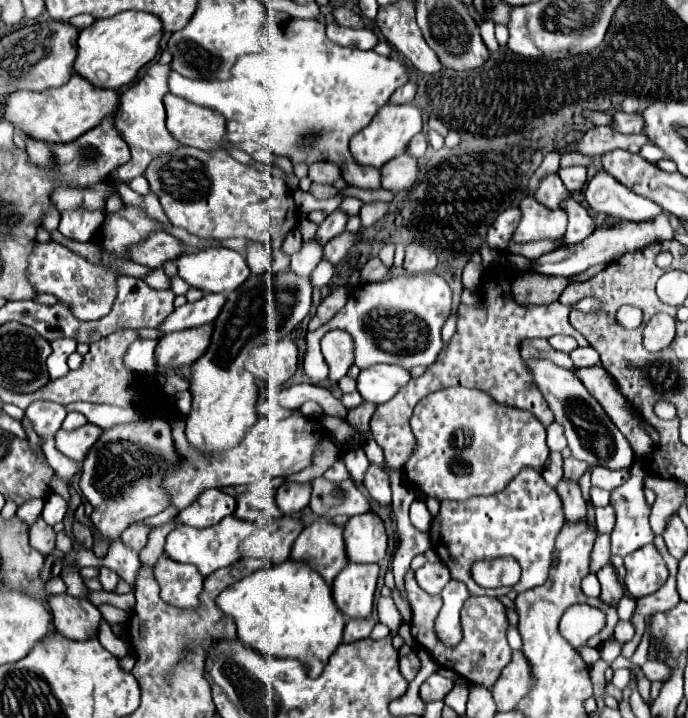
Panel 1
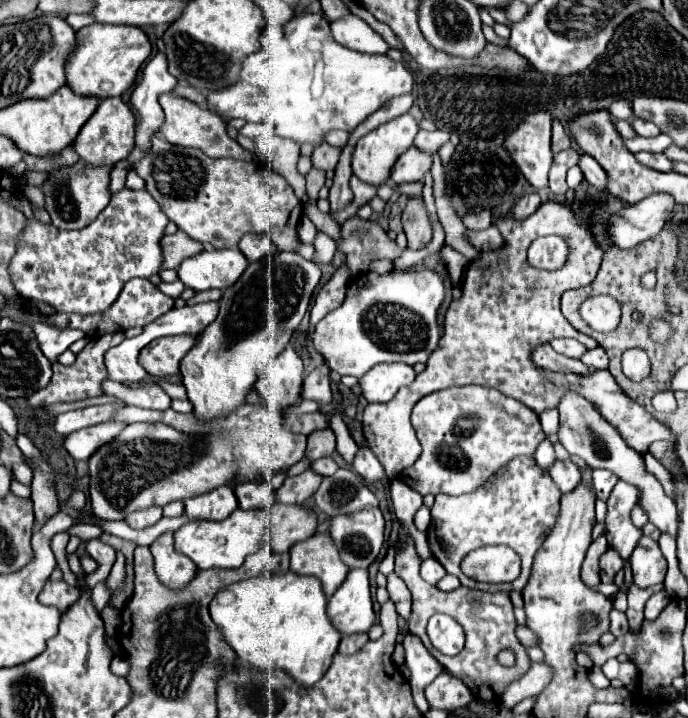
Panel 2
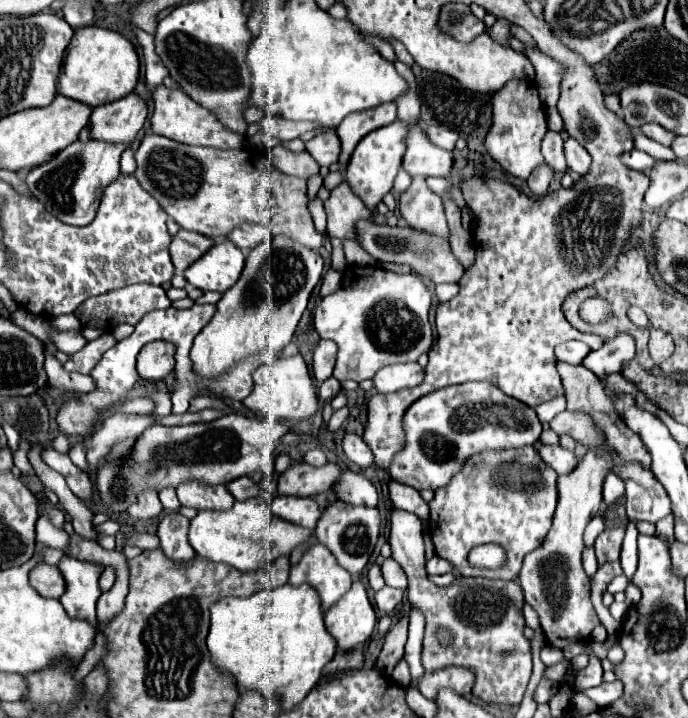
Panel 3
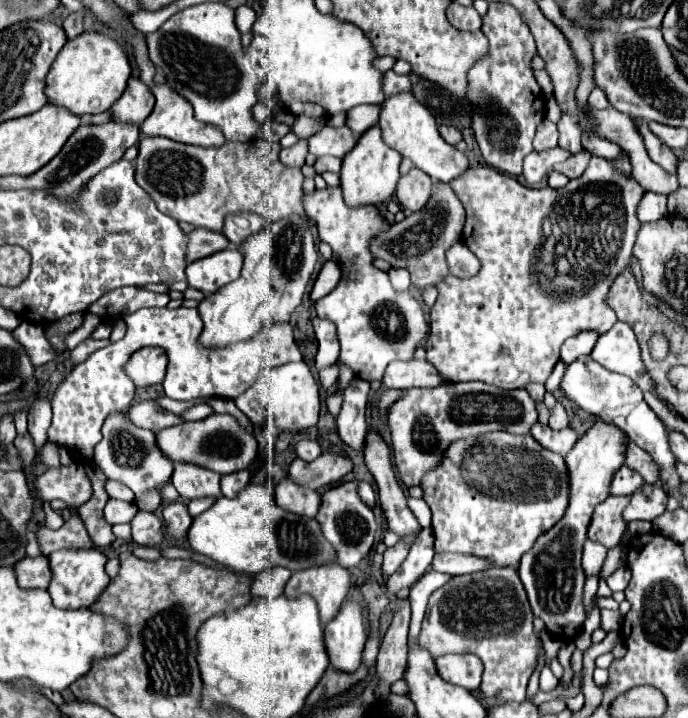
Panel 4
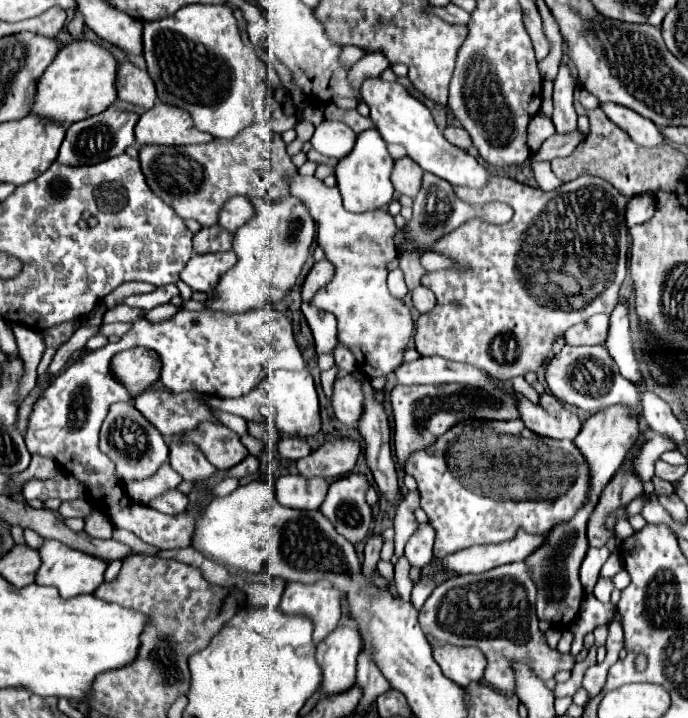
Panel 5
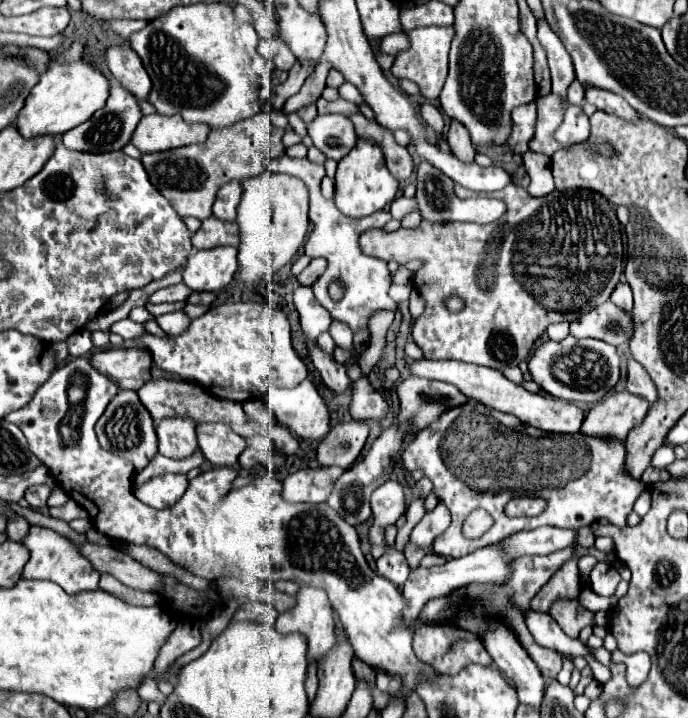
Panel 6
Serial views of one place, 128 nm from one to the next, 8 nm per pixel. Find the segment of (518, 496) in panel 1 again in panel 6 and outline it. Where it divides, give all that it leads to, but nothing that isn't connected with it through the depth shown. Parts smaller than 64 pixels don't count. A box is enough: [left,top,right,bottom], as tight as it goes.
[402,402,644,558]

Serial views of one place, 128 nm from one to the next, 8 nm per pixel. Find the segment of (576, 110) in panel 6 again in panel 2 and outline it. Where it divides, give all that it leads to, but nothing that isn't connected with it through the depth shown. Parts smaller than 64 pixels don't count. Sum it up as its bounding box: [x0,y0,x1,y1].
[508,192,542,218]

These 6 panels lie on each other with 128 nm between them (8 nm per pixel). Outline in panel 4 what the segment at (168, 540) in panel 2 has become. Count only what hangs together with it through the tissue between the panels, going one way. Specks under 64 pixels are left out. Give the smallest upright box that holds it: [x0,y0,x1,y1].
[162,500,192,538]

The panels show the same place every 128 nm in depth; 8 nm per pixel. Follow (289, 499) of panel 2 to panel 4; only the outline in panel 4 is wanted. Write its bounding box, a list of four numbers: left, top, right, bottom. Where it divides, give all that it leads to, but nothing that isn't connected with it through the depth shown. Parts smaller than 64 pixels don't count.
[288,452,352,490]

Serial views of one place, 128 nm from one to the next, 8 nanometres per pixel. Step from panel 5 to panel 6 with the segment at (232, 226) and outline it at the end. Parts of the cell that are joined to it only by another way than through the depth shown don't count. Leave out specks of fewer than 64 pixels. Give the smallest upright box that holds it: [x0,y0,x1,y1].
[214,180,242,220]

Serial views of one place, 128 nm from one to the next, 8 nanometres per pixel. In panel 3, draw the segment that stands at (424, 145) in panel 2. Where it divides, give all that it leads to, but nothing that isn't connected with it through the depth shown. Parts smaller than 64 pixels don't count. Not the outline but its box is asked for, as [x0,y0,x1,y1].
[426,126,458,150]

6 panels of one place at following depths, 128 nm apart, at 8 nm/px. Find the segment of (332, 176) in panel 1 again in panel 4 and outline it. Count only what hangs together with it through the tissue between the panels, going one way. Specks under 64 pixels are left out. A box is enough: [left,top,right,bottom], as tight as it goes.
[308,126,358,158]

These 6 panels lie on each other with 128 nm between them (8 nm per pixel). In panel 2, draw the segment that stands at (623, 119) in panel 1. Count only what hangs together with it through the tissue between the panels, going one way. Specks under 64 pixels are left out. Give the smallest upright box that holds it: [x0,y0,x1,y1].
[634,120,660,138]

